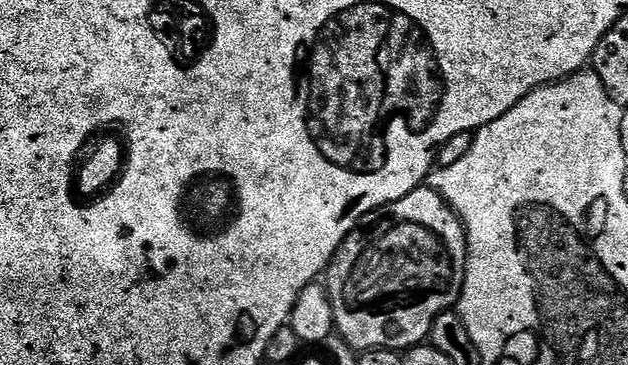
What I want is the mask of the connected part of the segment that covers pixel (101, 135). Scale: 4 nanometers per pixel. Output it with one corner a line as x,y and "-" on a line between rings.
110,119
110,123
90,127
86,139
78,143
78,151
70,155
70,171
66,171
66,195
70,198
70,207
77,211
94,211
94,207
106,203
106,199
122,187
126,171
130,171
130,155
134,155
134,139
130,139
130,127
126,127
122,119

